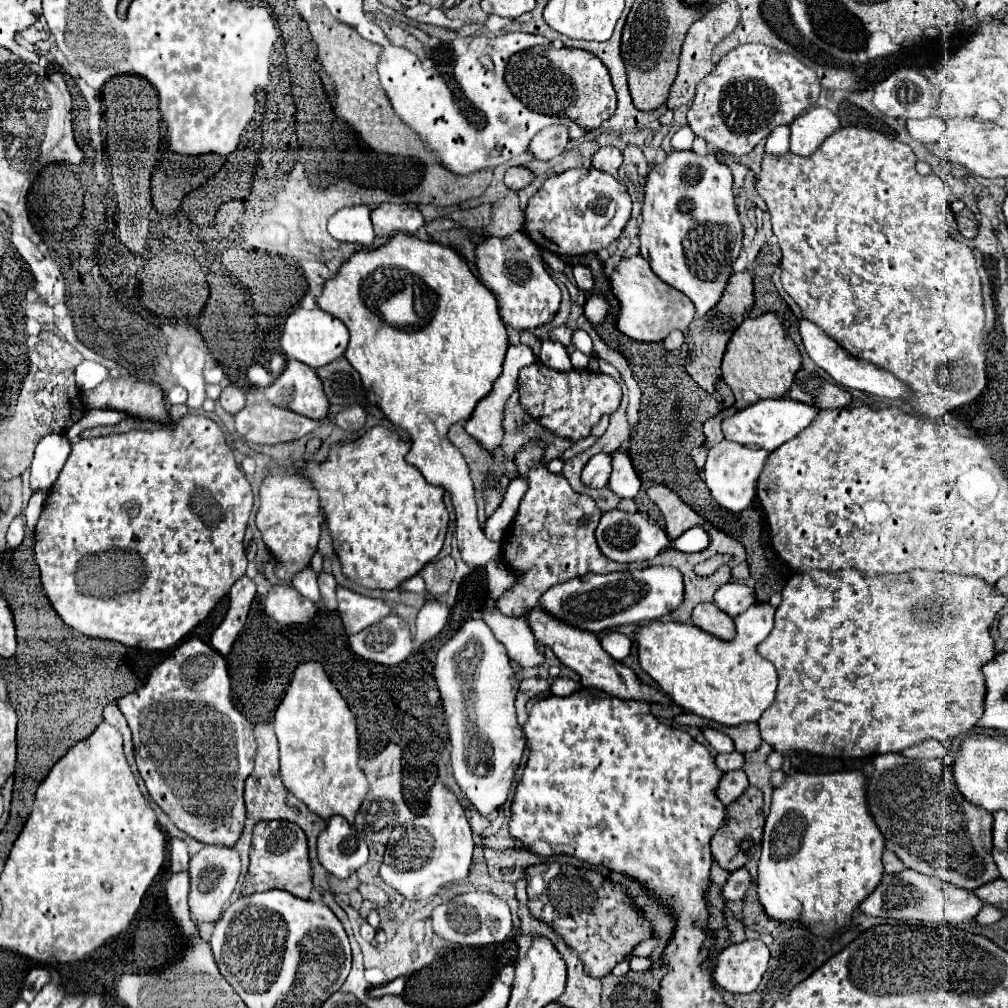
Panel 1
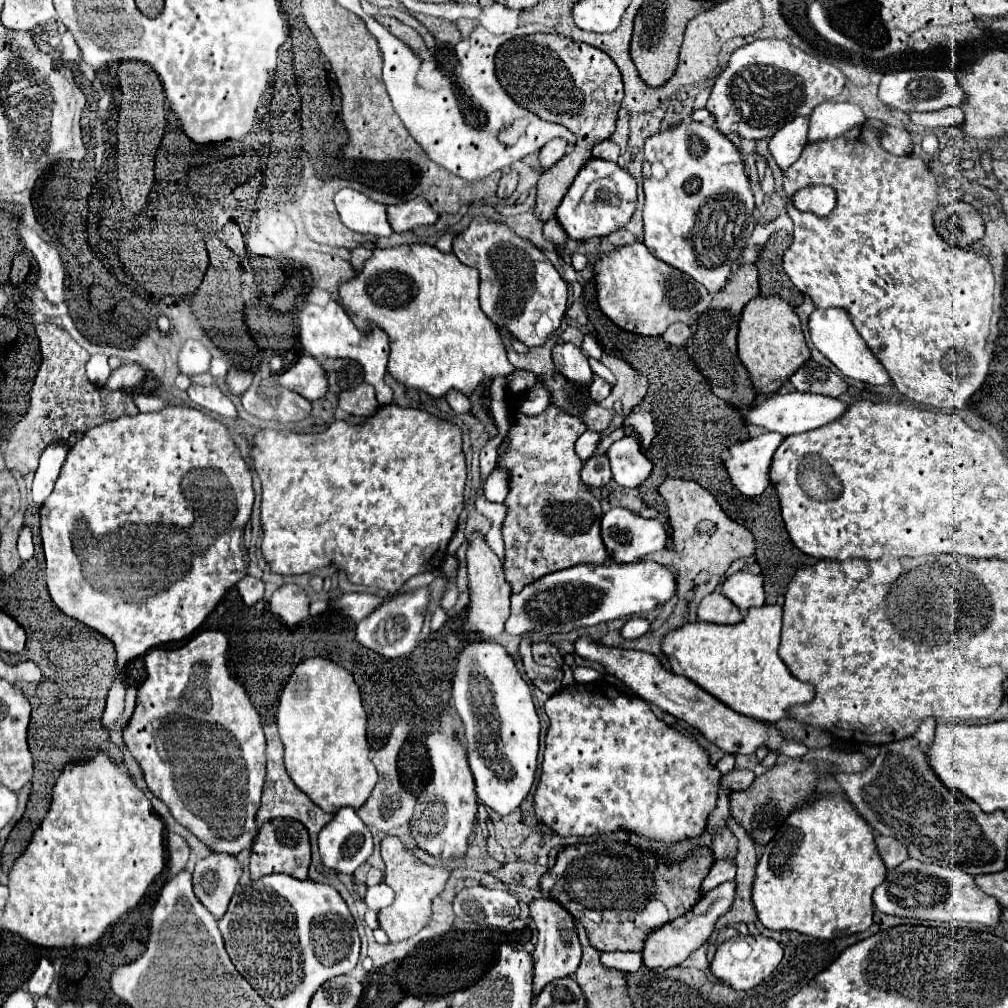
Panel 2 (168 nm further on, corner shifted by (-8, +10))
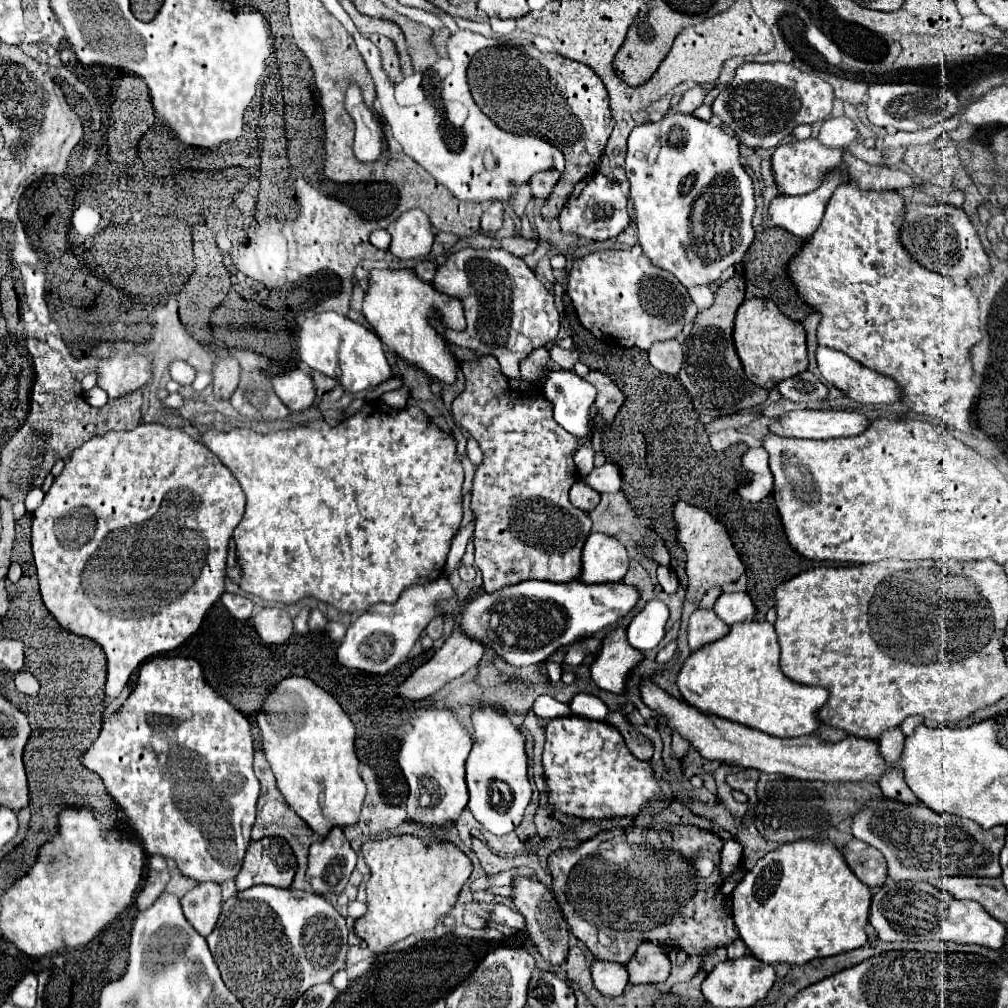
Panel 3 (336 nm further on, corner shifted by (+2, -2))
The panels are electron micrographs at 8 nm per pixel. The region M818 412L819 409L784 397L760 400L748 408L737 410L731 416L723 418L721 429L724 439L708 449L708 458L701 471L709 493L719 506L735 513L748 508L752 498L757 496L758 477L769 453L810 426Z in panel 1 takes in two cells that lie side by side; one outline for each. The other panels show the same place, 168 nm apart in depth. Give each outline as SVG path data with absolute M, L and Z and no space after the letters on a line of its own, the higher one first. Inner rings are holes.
M791 398L764 399L748 408L737 410L731 416L723 418L721 429L724 439L749 447L757 447L772 453L784 442L798 436L804 428L811 425L817 417L819 409L803 402L793 401Z
M722 439L721 442L708 449L708 458L701 475L706 487L709 488L709 493L719 506L735 513L740 513L748 508L752 498L757 496L758 477L768 455L767 450L745 446L726 439Z

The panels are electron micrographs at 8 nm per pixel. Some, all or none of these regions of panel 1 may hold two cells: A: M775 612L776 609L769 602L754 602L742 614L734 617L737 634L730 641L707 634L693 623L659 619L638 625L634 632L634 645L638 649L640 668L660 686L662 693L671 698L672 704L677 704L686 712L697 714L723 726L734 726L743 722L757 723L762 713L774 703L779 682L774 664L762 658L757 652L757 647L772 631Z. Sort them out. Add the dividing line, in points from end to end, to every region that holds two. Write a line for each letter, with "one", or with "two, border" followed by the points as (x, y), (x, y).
A: one

